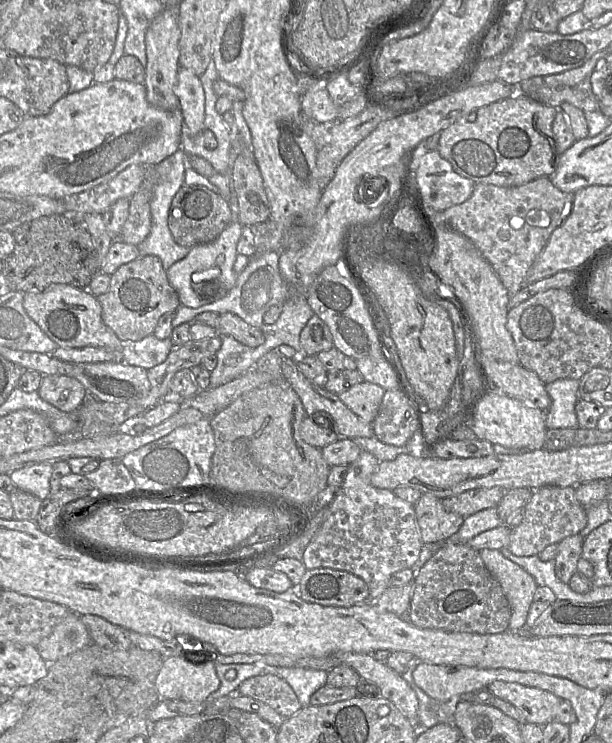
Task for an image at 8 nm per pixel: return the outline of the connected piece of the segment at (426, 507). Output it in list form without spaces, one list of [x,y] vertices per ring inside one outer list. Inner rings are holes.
[[[422,493],[414,505],[417,525],[424,545],[439,544],[457,533],[464,517],[447,511],[442,499]]]

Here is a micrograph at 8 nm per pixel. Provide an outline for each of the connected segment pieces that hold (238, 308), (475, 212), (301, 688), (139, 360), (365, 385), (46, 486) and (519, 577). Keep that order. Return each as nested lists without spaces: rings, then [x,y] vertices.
[[[270,251],[250,258],[250,262],[238,274],[234,287],[226,296],[198,308],[181,305],[175,312],[175,317],[171,323],[172,328],[176,328],[183,323],[192,323],[199,314],[204,312],[219,314],[231,312],[247,324],[259,328],[263,332],[264,343],[254,348],[251,347],[251,350],[267,348],[267,352],[269,352],[277,349],[282,344],[286,344],[295,349],[298,357],[299,355],[306,355],[300,344],[300,333],[315,314],[309,306],[306,295],[288,284],[281,276],[279,271],[280,251]]]
[[[540,177],[521,186],[501,187],[476,183],[472,195],[463,203],[442,211],[443,221],[453,230],[471,240],[507,289],[510,297],[525,285],[525,277],[553,231],[569,216],[574,193],[566,193],[553,185],[550,177]]]
[[[301,667],[269,668],[269,673],[279,676],[291,686],[303,708],[310,706],[312,694],[327,684],[328,677],[328,671]]]
[[[153,334],[139,341],[122,341],[122,362],[146,370],[163,363],[173,345],[170,337],[158,339]]]
[[[364,380],[338,396],[358,417],[372,423],[378,414],[384,393],[385,389],[381,386]]]
[[[43,462],[14,470],[9,476],[16,488],[31,493],[43,501],[50,494],[52,472],[53,464]]]
[[[483,549],[479,553],[486,568],[501,585],[509,602],[511,617],[508,631],[523,631],[538,587],[535,579],[518,564],[503,556],[499,550]]]

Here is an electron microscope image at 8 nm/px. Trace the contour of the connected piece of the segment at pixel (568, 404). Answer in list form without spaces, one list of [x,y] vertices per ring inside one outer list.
[[[558,379],[545,384],[551,398],[551,406],[546,412],[547,429],[578,428],[576,404],[578,402],[579,380]]]

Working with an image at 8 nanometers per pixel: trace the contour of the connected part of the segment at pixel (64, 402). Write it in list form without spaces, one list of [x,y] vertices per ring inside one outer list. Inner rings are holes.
[[[43,375],[39,396],[62,412],[76,411],[86,396],[86,389],[75,378],[65,375]]]

